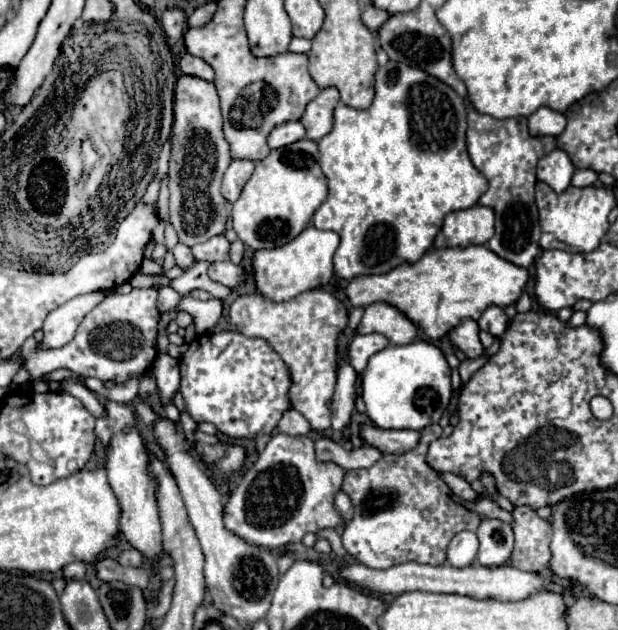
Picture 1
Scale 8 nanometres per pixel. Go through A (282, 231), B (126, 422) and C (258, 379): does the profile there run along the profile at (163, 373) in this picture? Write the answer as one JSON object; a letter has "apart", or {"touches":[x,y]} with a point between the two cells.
{"A":"apart","B":"apart","C":{"touches":[180,375]}}

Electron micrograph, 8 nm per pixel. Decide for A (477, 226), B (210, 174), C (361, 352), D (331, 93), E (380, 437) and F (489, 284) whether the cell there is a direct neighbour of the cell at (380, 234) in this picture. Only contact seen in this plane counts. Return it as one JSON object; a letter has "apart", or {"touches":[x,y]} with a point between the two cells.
{"A":{"touches":[445,217]},"B":"apart","C":"apart","D":{"touches":[332,123]},"E":"apart","F":{"touches":[391,269]}}

